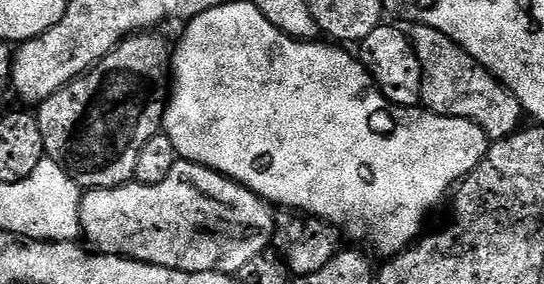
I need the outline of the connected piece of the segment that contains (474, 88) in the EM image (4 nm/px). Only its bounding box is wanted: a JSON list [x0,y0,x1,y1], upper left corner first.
[408,23,524,141]

